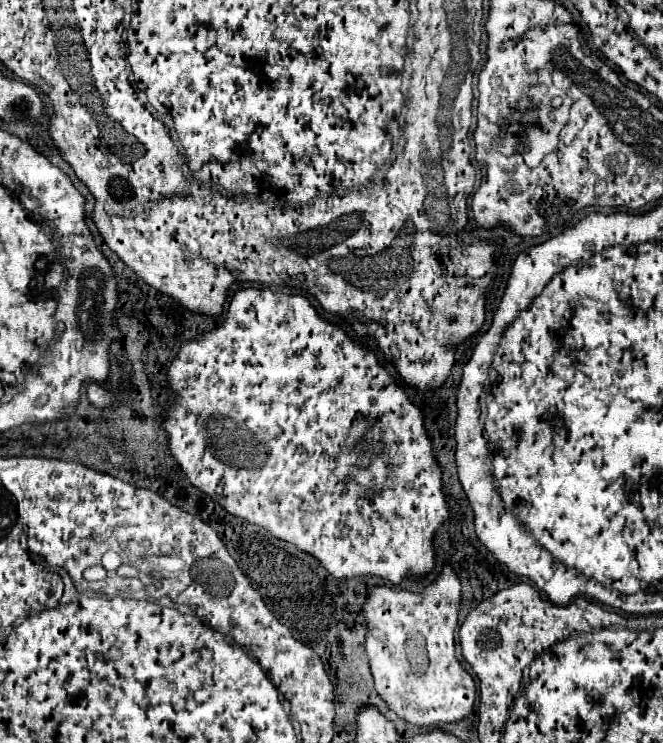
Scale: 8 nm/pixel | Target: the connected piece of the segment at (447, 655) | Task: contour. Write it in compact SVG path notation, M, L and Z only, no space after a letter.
M450 565L424 593L370 587L362 609L368 623L366 651L374 687L382 701L400 719L416 727L458 723L472 713L476 687L454 655L454 629L458 623L460 581Z

